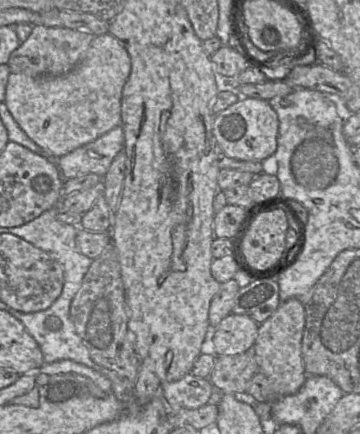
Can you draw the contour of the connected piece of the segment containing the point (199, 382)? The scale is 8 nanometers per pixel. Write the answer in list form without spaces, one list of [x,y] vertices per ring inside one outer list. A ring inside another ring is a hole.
[[[186,374],[173,382],[161,382],[164,400],[170,410],[196,409],[216,399],[216,390],[209,378]]]

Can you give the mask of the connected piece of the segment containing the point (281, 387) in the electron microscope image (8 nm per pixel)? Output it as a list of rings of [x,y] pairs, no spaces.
[[[295,297],[280,302],[274,313],[258,326],[252,348],[258,372],[262,372],[273,383],[273,389],[280,397],[295,394],[306,380],[307,374],[301,356],[304,327],[305,308],[301,300]]]

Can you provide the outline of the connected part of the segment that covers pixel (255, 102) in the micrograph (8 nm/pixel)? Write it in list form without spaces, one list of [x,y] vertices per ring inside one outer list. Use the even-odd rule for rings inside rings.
[[[240,97],[240,99],[214,116],[213,134],[217,143],[225,154],[236,160],[263,161],[273,155],[277,149],[277,135],[279,120],[277,113],[269,104],[268,100]]]

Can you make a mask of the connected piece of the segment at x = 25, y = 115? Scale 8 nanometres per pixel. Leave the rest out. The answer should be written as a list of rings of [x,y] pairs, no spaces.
[[[97,35],[81,62],[60,76],[10,73],[5,101],[10,114],[49,158],[58,159],[121,125],[123,87],[131,72],[131,59],[115,36]]]

